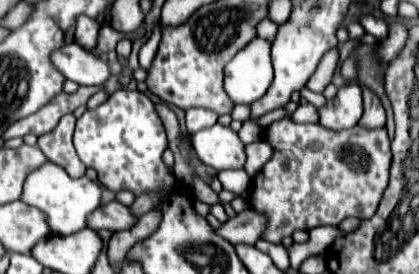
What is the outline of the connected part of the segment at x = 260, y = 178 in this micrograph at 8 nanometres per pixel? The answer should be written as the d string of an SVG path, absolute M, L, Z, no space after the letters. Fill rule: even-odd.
M291 118L273 122L265 130L265 140L275 148L273 158L261 168L261 172L251 182L251 206L263 212L269 222L263 234L265 240L279 244L283 236L291 236L295 230L311 230L317 226L339 226L345 218L369 218L375 214L381 194L389 182L389 136L387 128L361 128L353 126L349 130L327 130L319 124L295 124Z

